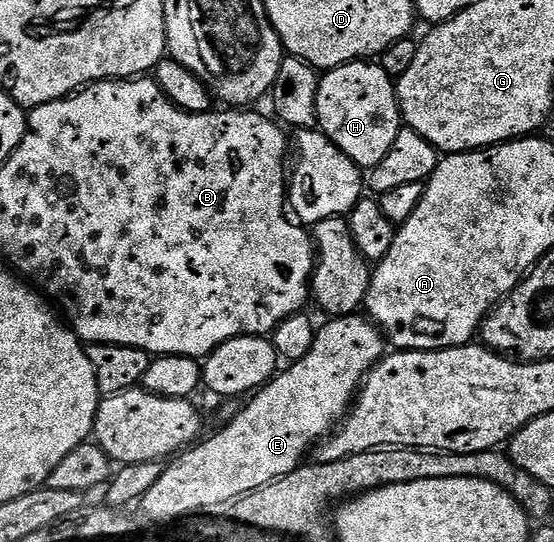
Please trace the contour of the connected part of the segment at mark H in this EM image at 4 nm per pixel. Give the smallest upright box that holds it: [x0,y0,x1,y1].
[317,58,403,168]

